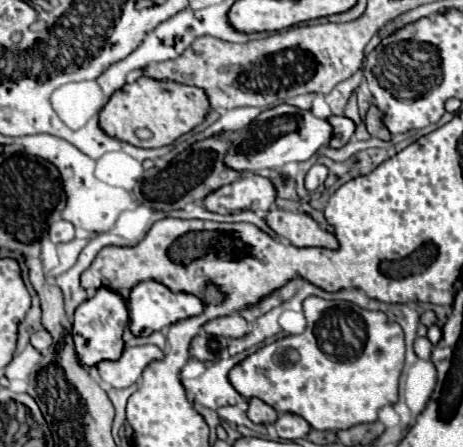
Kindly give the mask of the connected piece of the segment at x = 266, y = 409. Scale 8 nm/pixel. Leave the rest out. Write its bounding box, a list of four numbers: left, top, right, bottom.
[247,398,277,424]

